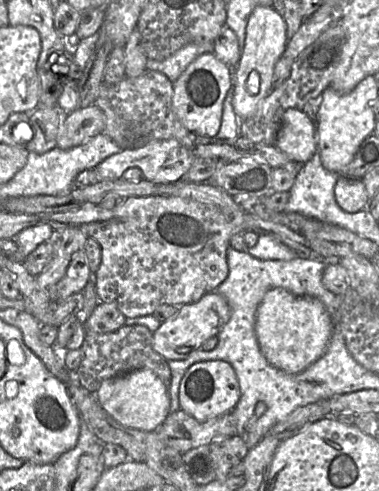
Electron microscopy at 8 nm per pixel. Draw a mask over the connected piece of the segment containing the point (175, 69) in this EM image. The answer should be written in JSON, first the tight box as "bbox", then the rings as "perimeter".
{"bbox":[146,42,214,83],"perimeter":[[[214,42],[187,44],[163,61],[148,59],[146,70],[158,71],[174,83],[193,61],[205,53],[214,53]]]}

